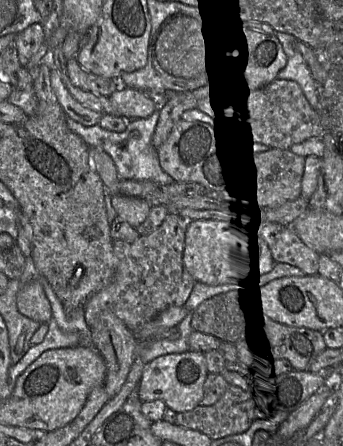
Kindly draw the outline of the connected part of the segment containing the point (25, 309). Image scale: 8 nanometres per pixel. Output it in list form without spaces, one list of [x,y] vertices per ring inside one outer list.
[[[39,281],[25,284],[17,293],[16,304],[20,314],[40,324],[47,324],[53,318],[50,303]]]

